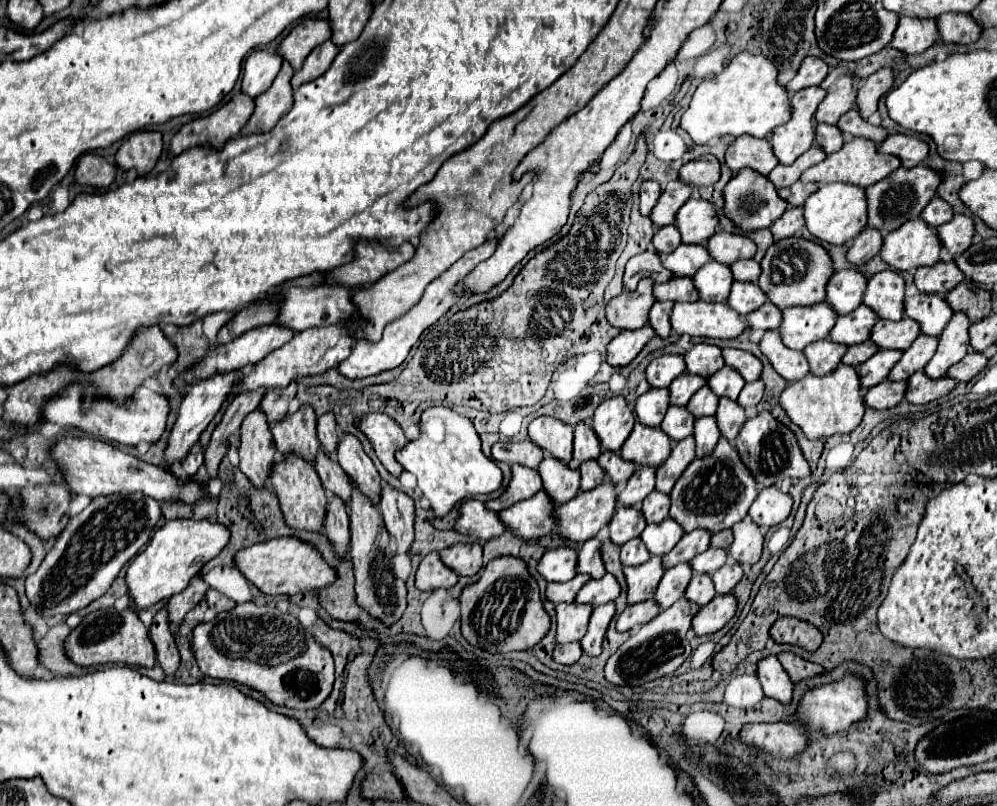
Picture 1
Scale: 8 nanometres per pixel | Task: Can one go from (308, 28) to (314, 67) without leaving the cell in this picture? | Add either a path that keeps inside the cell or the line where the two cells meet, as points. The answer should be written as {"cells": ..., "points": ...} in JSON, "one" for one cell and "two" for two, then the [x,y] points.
{"cells":"two","points":[[295,73],[302,69],[308,54],[314,48],[320,47],[320,44],[324,44],[324,42],[330,39]]}

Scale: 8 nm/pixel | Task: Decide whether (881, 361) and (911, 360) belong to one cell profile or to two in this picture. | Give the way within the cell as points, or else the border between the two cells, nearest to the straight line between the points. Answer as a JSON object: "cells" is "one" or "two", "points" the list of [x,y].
{"cells":"two","points":[[887,379],[890,370],[892,370],[892,368],[896,365],[896,362],[898,362],[898,360],[900,360],[900,358],[902,357],[903,351]]}

